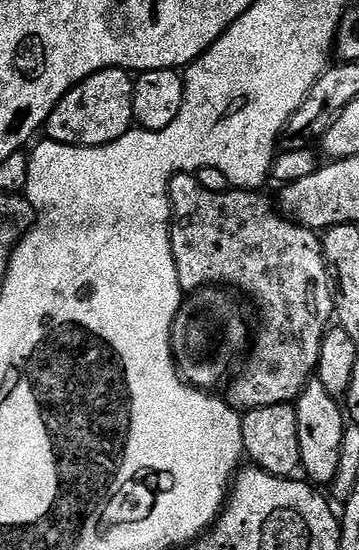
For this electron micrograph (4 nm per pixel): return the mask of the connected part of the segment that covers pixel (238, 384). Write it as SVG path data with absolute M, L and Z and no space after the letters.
M192 172L175 174L175 176L172 177L172 182L168 186L168 197L172 200L172 221L170 223L172 228L172 251L174 252L174 260L178 268L178 280L180 281L181 291L191 292L193 290L203 290L205 286L231 288L236 292L245 290L245 292L256 301L256 306L260 309L260 331L258 331L257 334L255 331L254 349L247 355L246 361L243 363L243 366L245 365L244 371L242 371L236 379L233 377L231 381L227 383L227 386L229 386L228 394L226 393L226 401L229 406L241 412L247 412L254 408L266 408L270 404L282 404L283 402L289 404L295 403L305 386L313 381L316 373L316 365L318 364L318 352L322 352L324 333L330 328L330 323L334 318L333 310L335 308L335 300L333 298L334 282L330 277L329 266L324 258L321 235L315 230L300 226L299 223L292 221L289 217L285 217L274 205L273 199L271 202L270 199L263 198L262 195L263 193L260 192L238 190L235 188L229 188L222 194L215 194L214 192L210 192L210 188L202 188L199 177Z

